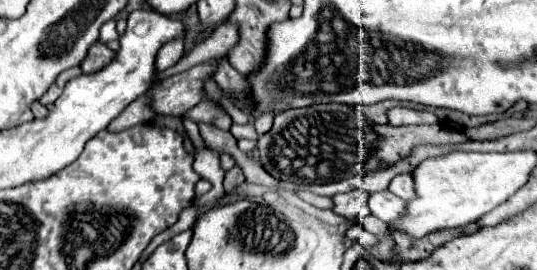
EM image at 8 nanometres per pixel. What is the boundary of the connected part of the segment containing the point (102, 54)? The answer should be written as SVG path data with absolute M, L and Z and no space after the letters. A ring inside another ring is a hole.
M97 41L95 45L91 45L87 57L81 61L79 67L83 69L83 73L95 73L95 71L103 69L113 59L113 55L115 53L109 47L105 47L101 41Z

